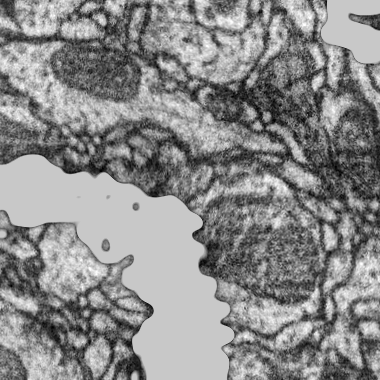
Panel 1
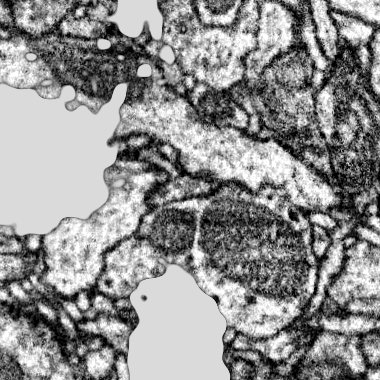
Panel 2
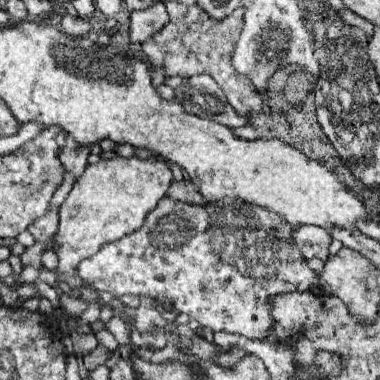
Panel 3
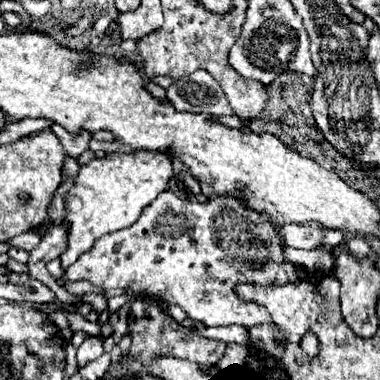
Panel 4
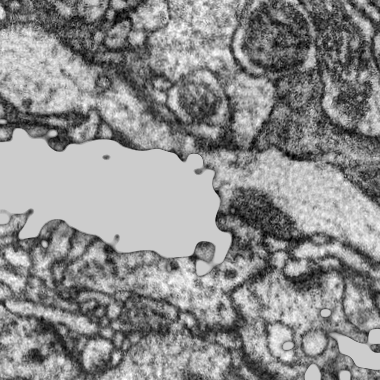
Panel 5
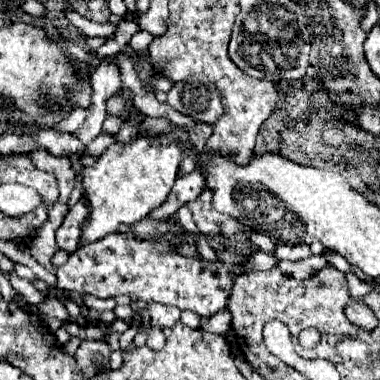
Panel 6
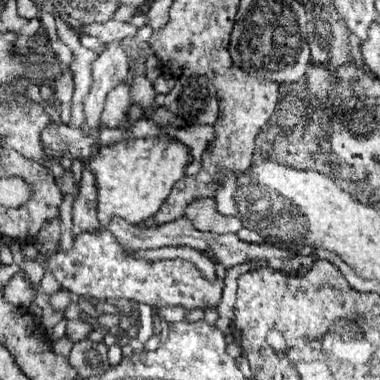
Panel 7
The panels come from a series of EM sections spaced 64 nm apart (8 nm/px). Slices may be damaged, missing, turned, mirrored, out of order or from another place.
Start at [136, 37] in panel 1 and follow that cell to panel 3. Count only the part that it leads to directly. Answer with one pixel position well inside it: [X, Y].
[144, 23]

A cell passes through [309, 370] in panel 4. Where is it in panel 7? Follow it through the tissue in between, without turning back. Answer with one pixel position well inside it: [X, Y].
[322, 304]

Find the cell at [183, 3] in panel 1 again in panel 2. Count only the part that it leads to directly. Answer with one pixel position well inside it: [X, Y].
[215, 57]

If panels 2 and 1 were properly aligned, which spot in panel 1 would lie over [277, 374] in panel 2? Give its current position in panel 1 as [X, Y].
[277, 375]

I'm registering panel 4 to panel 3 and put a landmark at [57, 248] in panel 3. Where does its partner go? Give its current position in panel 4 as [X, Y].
[58, 250]

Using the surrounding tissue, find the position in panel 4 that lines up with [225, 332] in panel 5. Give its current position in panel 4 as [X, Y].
[223, 324]

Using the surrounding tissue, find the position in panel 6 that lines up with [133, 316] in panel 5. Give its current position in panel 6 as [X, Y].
[132, 319]

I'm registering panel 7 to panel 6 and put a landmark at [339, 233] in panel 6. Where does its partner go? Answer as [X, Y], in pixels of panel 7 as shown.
[336, 232]

